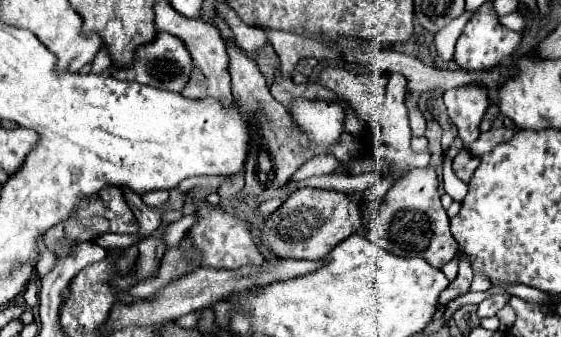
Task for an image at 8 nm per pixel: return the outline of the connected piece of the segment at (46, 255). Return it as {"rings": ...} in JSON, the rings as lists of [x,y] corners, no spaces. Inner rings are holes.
{"rings":[[[40,237],[40,239],[36,239],[36,245],[38,245],[38,249],[40,249],[40,261],[36,263],[36,271],[38,271],[38,275],[42,277],[42,275],[46,275],[52,267],[54,267],[54,261],[56,261],[56,257],[48,251],[48,247],[44,247],[44,237]]]}

